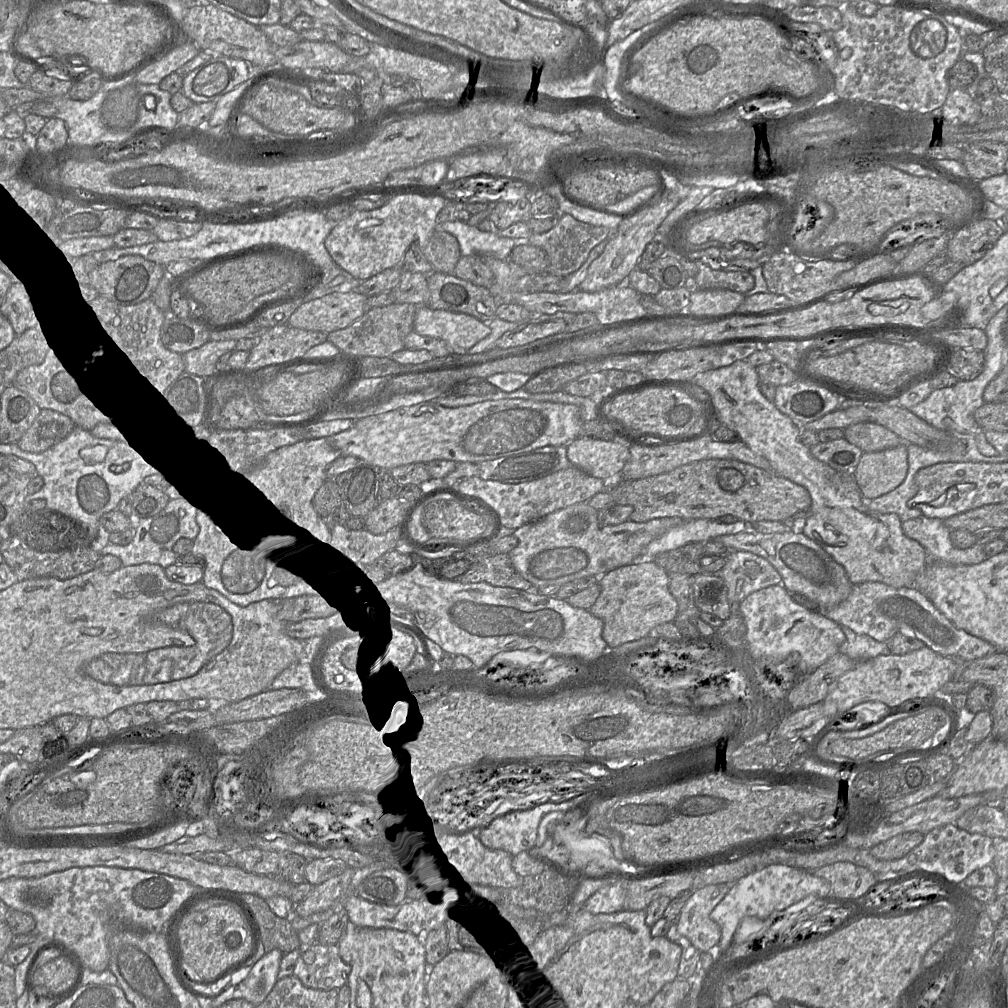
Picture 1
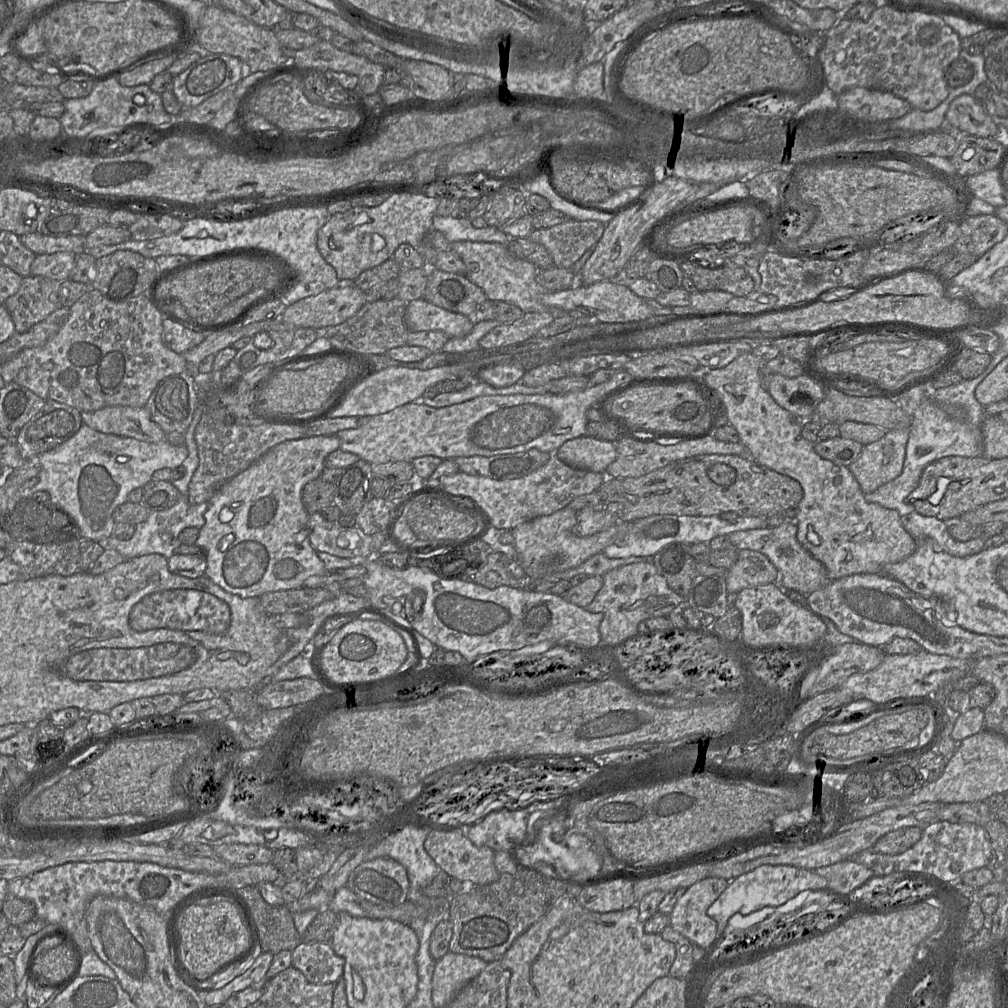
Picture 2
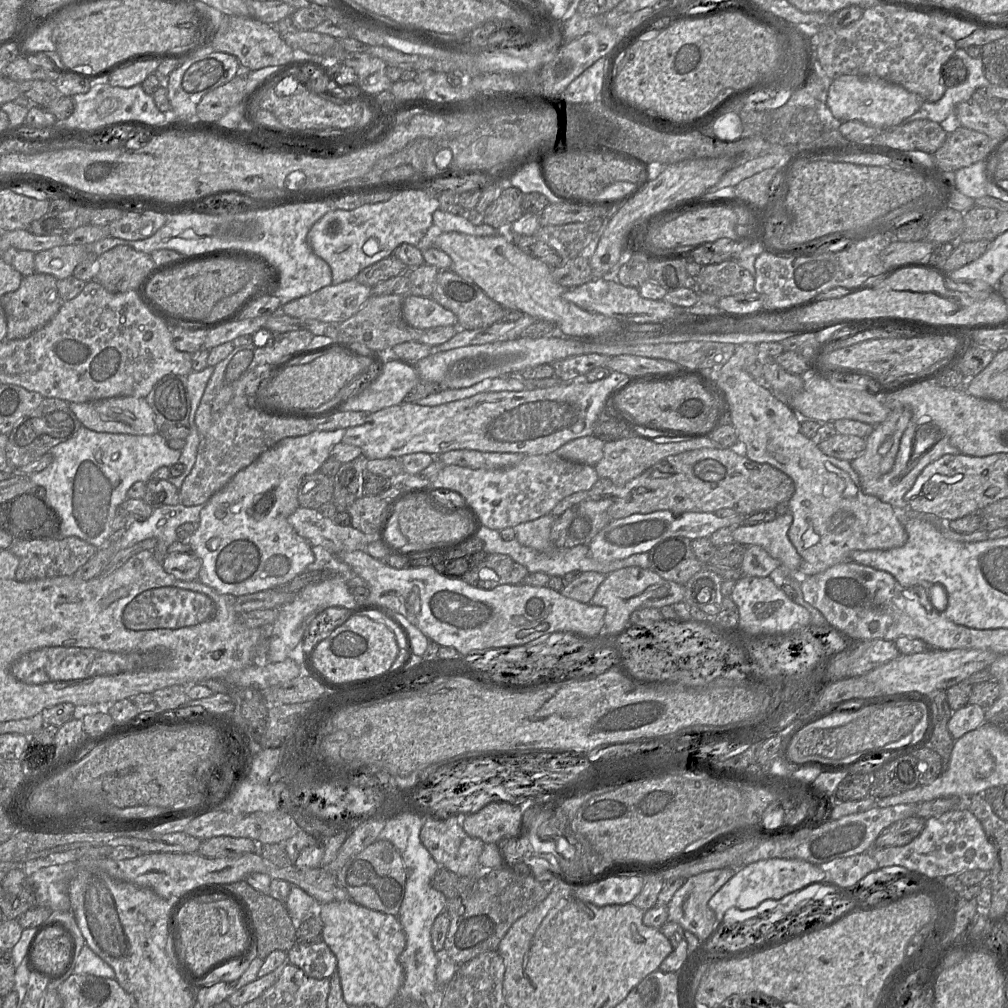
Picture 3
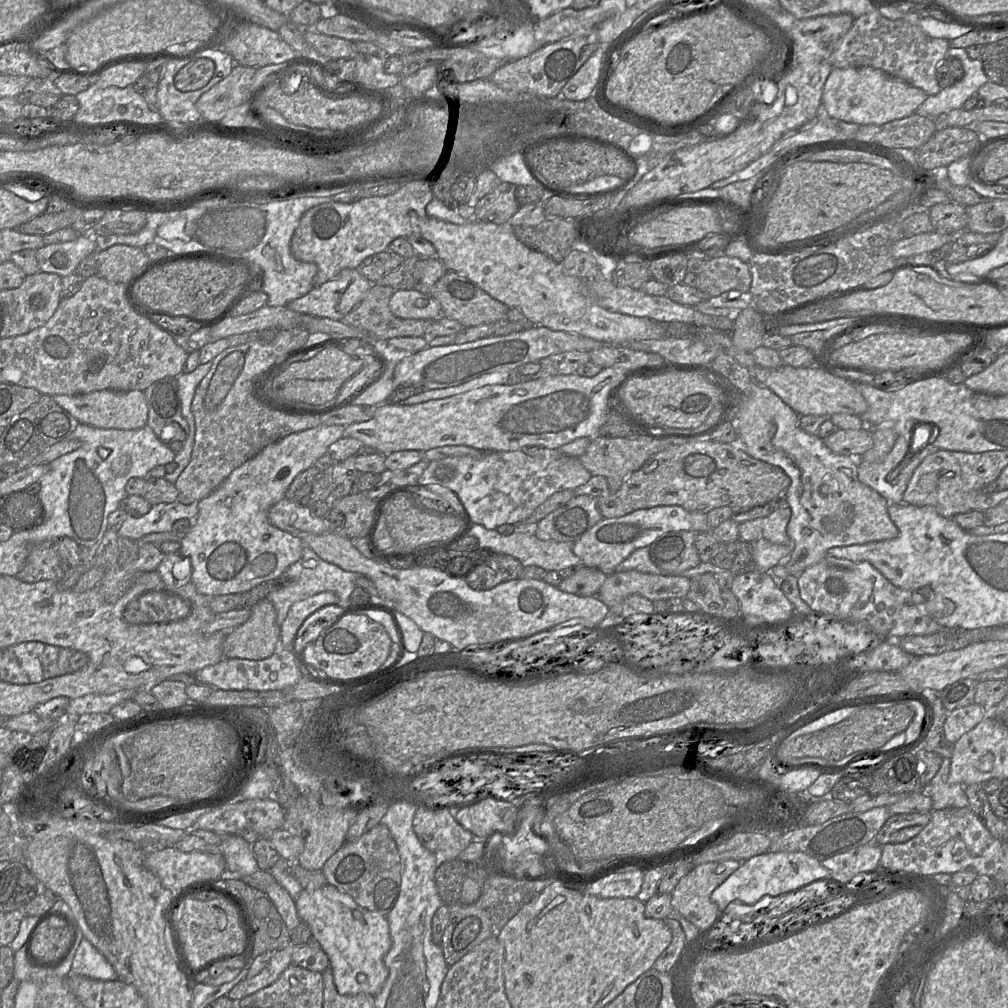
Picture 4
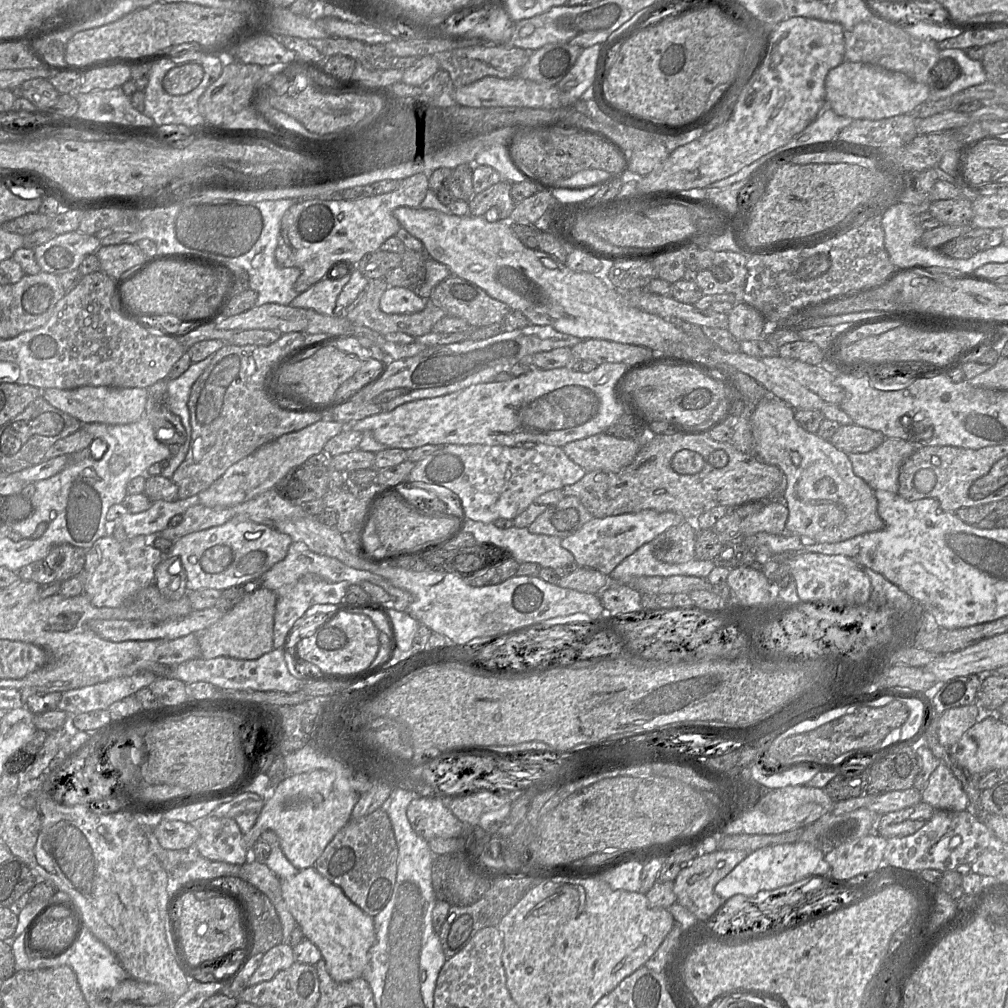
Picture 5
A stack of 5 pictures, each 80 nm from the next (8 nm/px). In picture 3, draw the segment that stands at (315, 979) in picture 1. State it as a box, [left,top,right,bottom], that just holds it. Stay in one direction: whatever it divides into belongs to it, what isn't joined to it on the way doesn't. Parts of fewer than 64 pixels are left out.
[287,941,337,979]

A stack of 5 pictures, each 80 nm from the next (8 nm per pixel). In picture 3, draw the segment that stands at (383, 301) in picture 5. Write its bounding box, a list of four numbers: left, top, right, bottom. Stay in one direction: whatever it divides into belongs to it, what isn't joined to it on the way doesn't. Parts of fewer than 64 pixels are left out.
[402,294,457,330]

